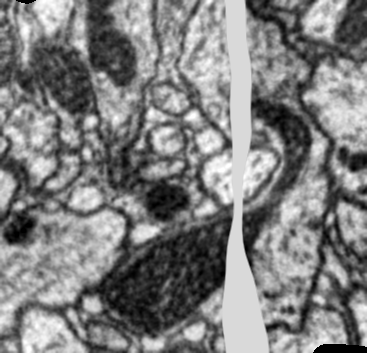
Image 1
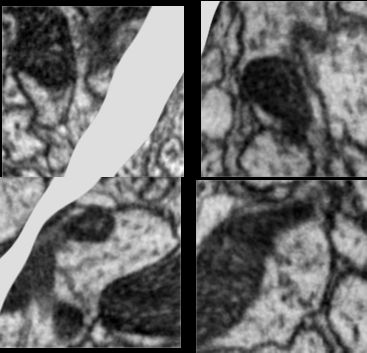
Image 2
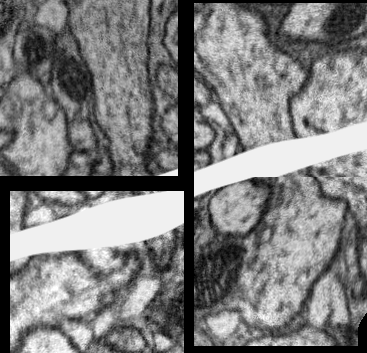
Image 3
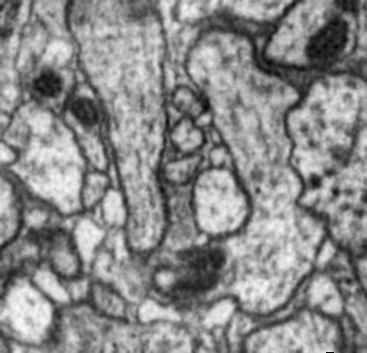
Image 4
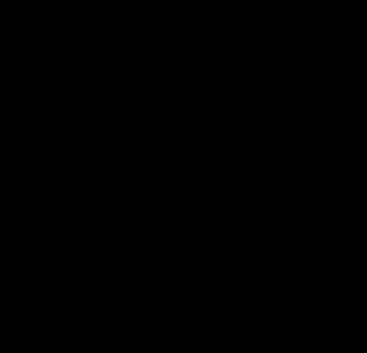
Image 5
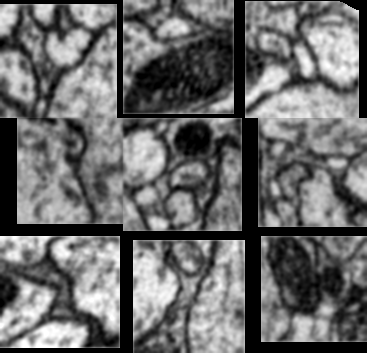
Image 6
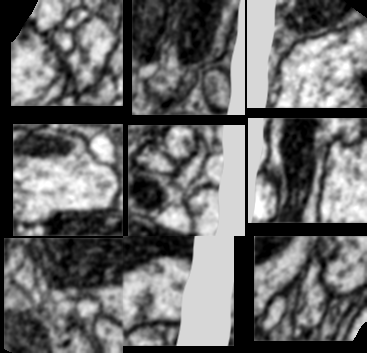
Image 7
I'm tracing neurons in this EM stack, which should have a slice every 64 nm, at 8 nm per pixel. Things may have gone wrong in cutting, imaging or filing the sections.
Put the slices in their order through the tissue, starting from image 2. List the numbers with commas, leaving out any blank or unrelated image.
2, 7, 1, 6, 3, 4

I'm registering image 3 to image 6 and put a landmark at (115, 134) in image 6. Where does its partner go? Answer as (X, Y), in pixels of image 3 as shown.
(289, 197)

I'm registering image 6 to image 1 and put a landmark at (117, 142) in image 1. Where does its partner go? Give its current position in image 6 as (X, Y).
(230, 208)

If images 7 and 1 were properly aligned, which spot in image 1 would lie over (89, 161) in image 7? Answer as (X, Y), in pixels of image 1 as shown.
(81, 215)

